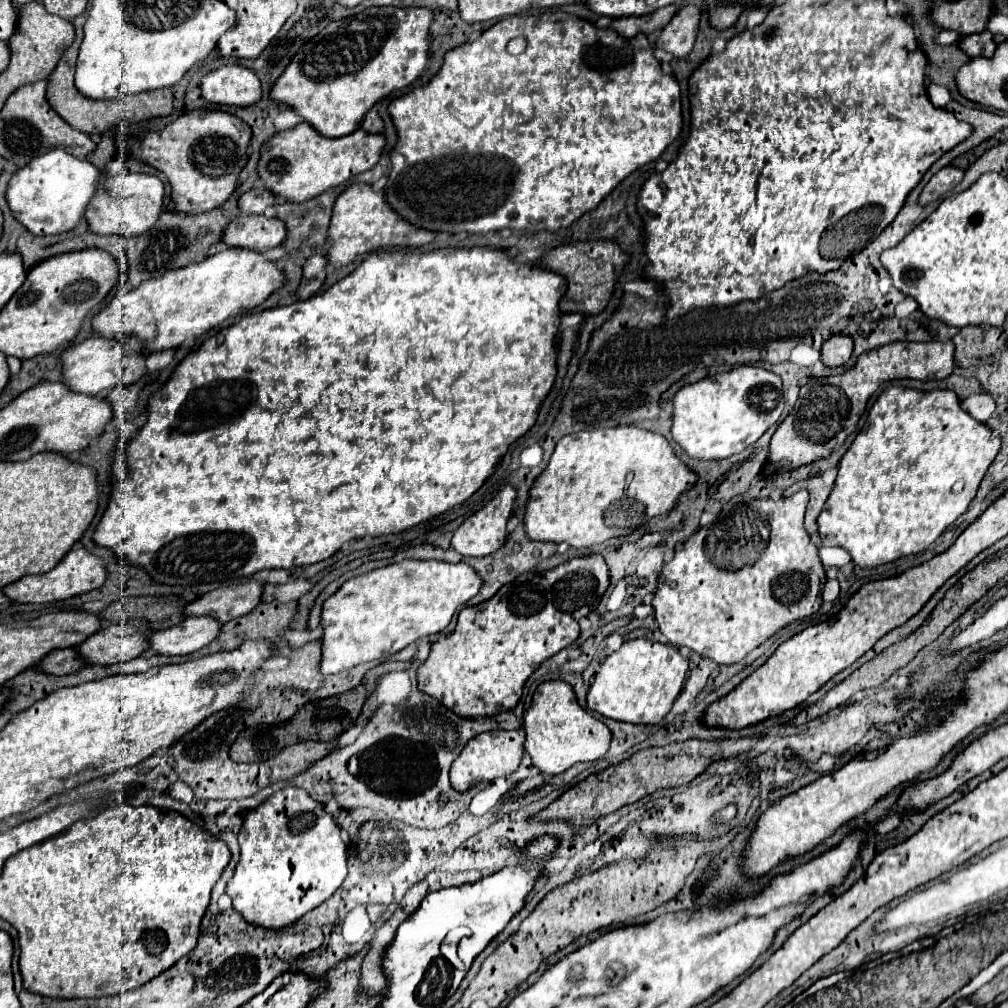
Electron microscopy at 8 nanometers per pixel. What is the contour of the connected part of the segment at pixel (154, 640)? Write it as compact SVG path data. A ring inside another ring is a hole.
M210 616L184 618L180 624L150 634L150 652L160 656L192 654L208 646L220 632L222 624Z

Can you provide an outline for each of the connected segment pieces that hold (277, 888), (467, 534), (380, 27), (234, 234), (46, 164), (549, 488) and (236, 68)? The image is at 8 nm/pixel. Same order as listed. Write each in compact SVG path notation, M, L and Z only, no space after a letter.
M286 786L274 792L258 808L244 816L242 830L238 834L240 860L234 878L226 886L226 894L232 898L234 910L250 924L262 928L286 928L300 920L306 912L328 900L344 882L348 868L348 850L340 836L340 828L324 806L308 796L306 790Z
M504 486L482 510L466 518L450 540L450 548L462 556L486 556L506 542L506 524L512 514L516 490Z
M368 8L328 24L310 38L274 82L270 100L292 108L326 138L354 132L362 116L390 92L414 82L428 62L432 12L428 8Z
M238 214L222 234L222 242L228 248L246 248L256 252L266 252L280 246L286 238L286 228L278 218L262 216L242 216Z
M62 148L36 156L24 168L18 168L6 188L6 202L12 216L36 236L62 234L72 230L82 218L100 182L100 170L88 160L80 160Z
M636 426L594 428L568 434L556 444L546 470L528 490L524 512L526 536L540 542L566 542L572 548L584 548L616 536L626 536L640 528L646 520L666 514L676 504L676 498L694 482L696 474L674 456L664 436Z
M240 64L222 66L200 80L202 98L214 104L250 106L262 98L258 76Z

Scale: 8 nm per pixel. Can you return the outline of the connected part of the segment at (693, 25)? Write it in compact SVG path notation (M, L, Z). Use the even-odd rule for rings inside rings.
M696 6L680 8L670 24L662 28L660 36L656 38L656 46L670 52L674 58L686 58L692 52L696 34L700 24L700 10Z

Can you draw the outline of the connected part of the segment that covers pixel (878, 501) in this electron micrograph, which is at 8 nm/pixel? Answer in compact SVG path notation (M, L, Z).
M890 386L886 388L878 400L874 402L874 406L870 408L868 412L868 422L866 426L862 428L862 432L854 438L852 446L844 452L840 464L838 464L838 476L836 476L836 482L834 482L834 488L816 520L818 524L818 536L820 536L820 542L824 546L840 546L844 550L850 552L854 564L862 566L862 568L874 568L874 566L880 566L880 564L888 564L892 560L898 560L902 556L910 556L910 554L916 554L916 552L922 552L926 550L960 514L964 514L968 510L968 504L972 502L988 466L992 464L992 460L996 458L1000 450L1000 438L996 438L992 434L992 430L974 420L968 412L962 410L960 406L960 400L958 396L952 392L952 390L930 390L930 392L924 392L924 390L914 390L914 388L902 388L902 386Z

